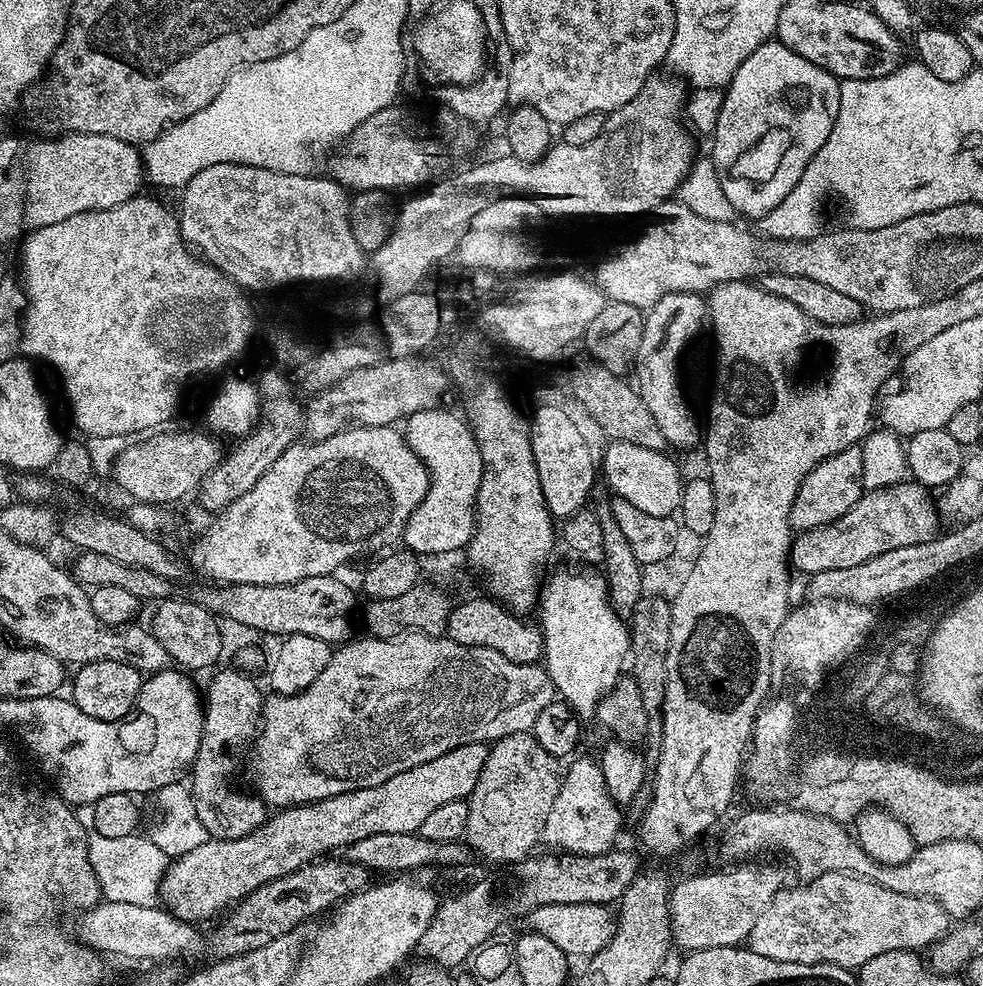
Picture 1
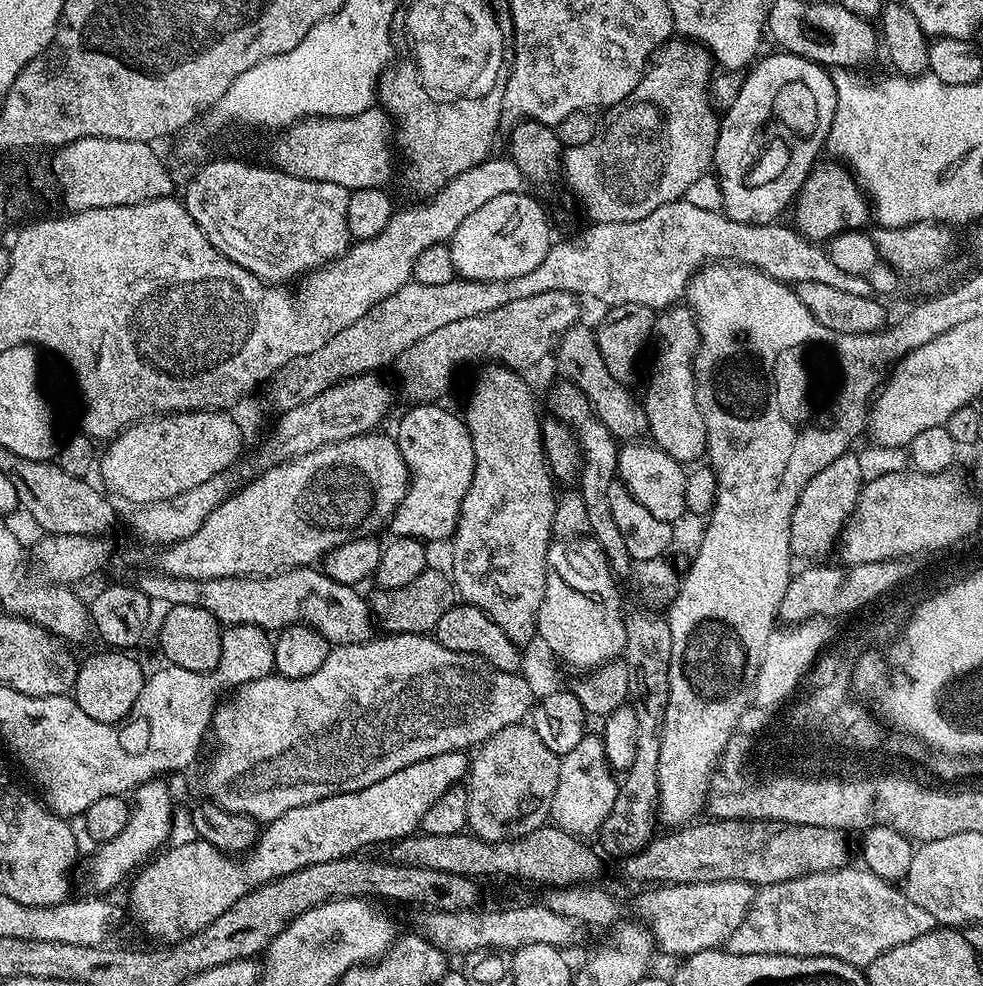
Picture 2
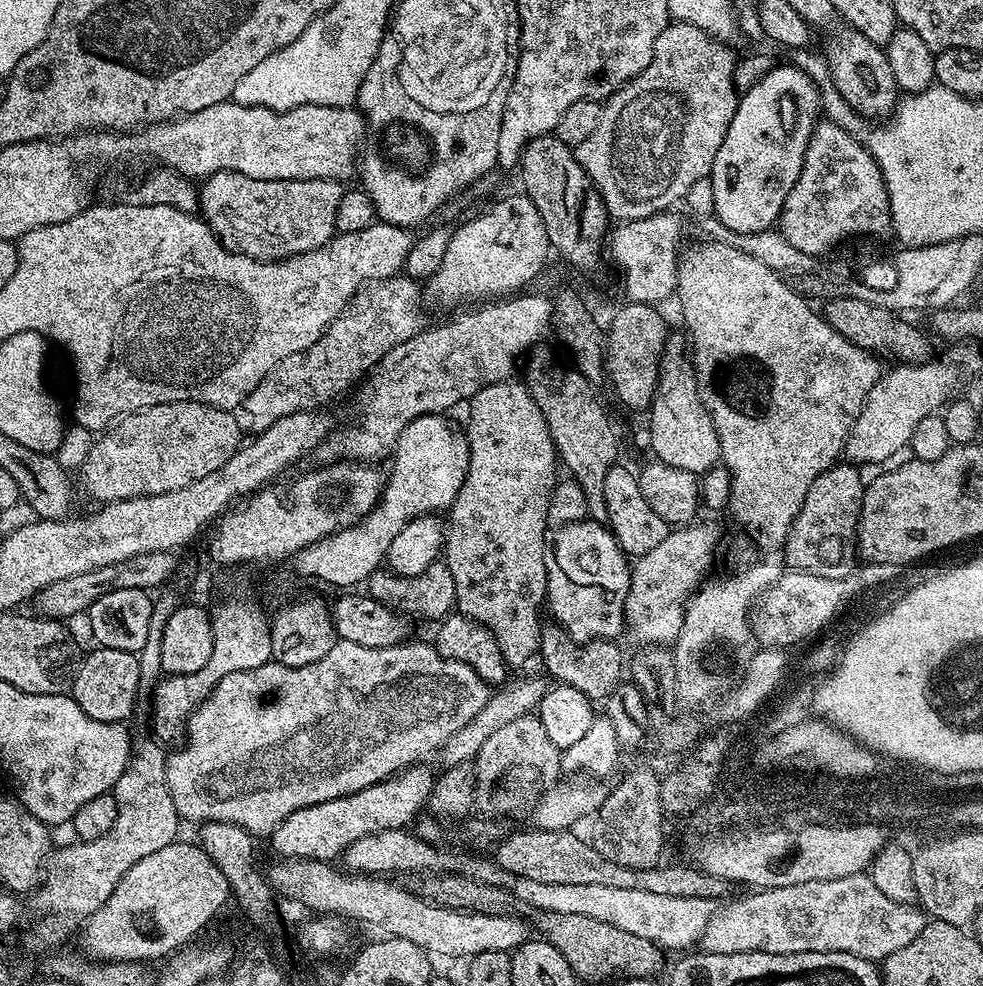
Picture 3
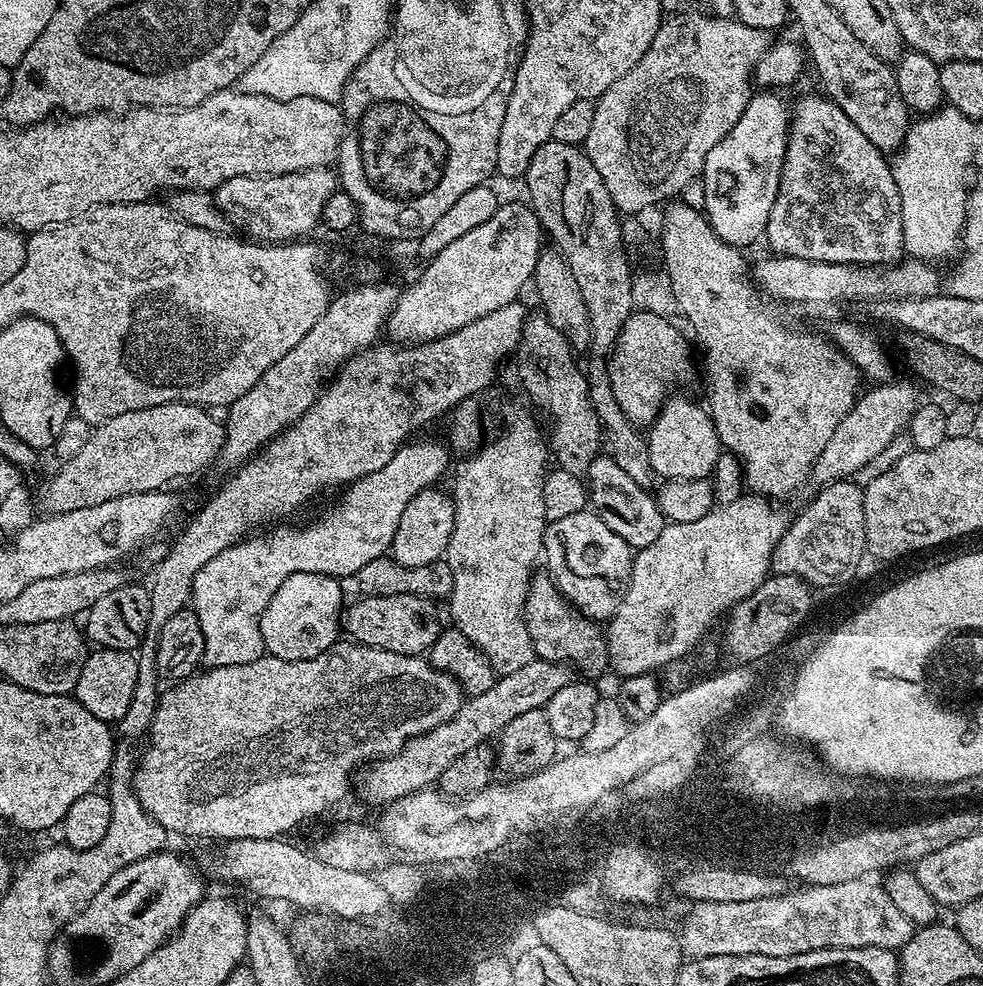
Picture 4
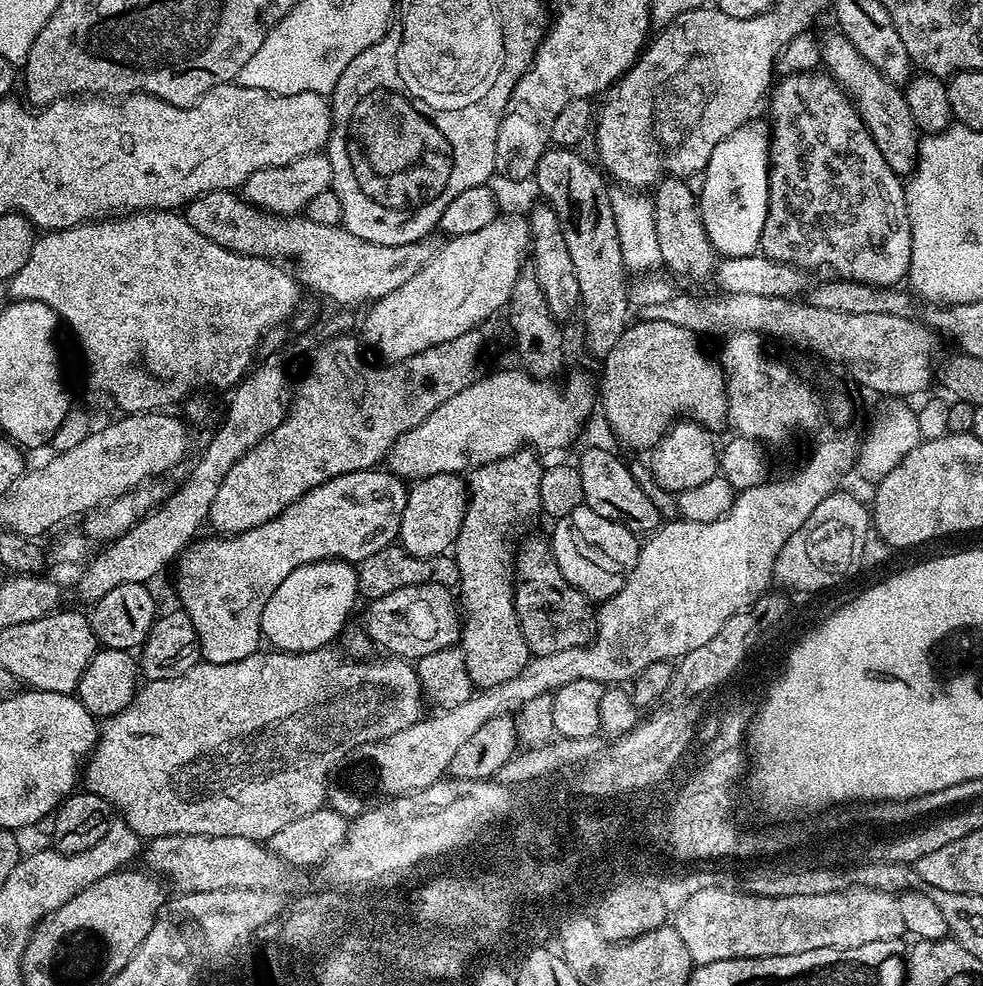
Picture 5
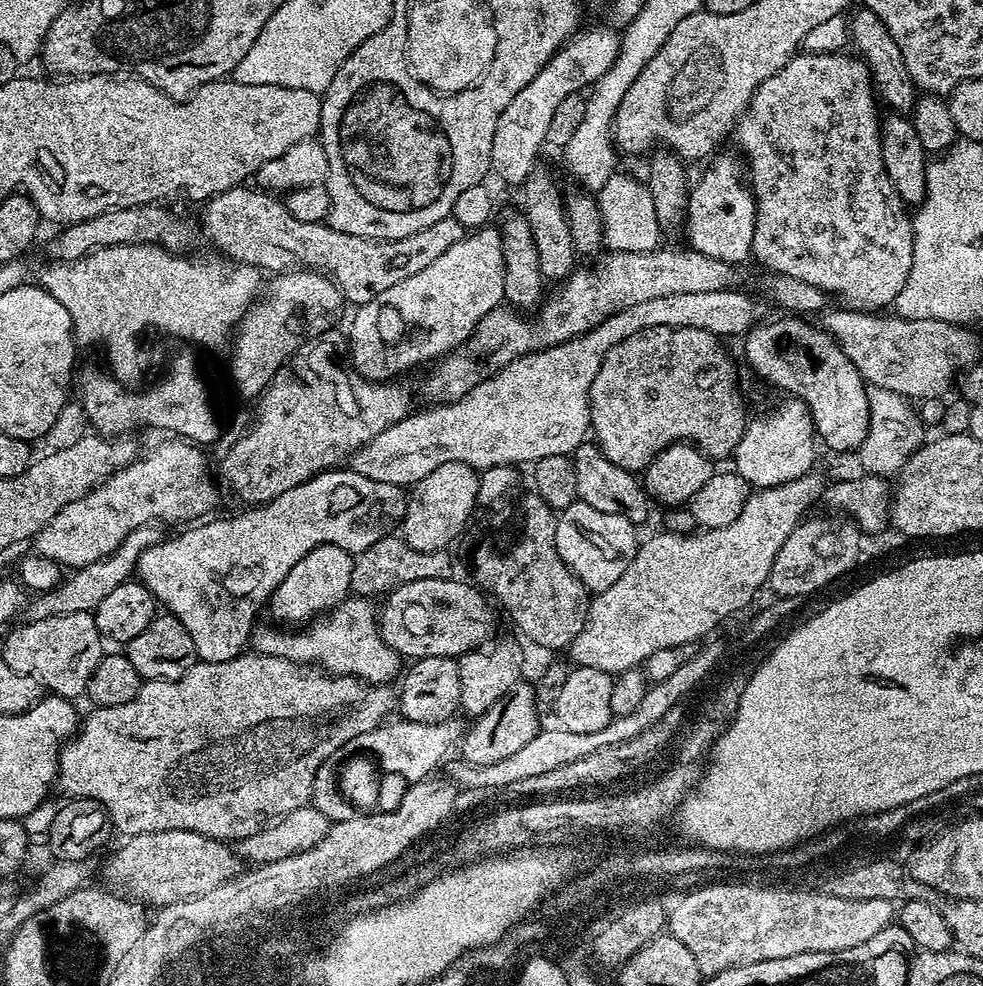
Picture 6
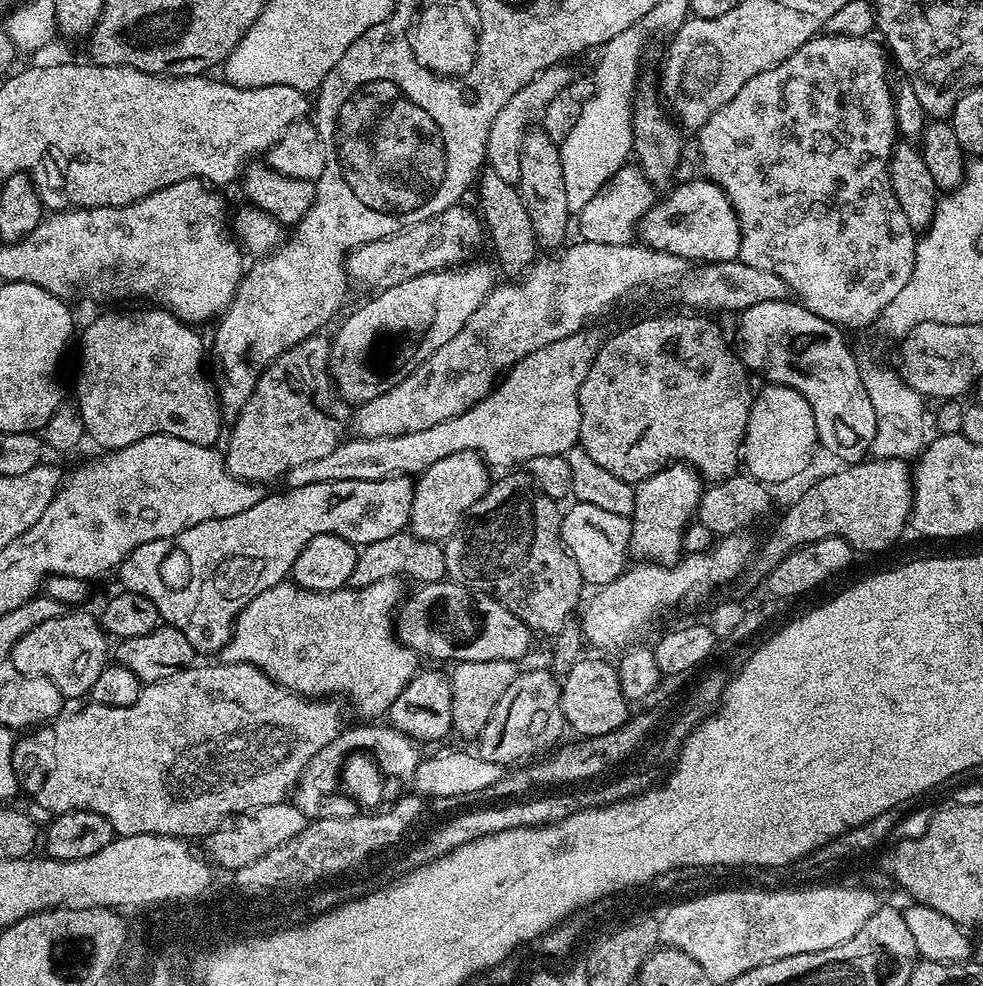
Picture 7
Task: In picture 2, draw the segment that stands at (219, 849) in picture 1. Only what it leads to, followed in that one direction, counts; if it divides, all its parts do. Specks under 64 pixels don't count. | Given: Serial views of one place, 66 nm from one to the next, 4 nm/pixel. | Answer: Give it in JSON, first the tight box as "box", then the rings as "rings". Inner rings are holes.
{"box":[128,750,470,942],"rings":[[[457,750],[446,754],[434,754],[434,758],[422,758],[422,762],[414,762],[414,766],[402,766],[402,770],[394,770],[390,778],[382,778],[382,782],[374,782],[374,786],[366,786],[357,792],[334,794],[330,798],[322,798],[318,802],[310,802],[306,806],[294,806],[294,810],[286,810],[282,818],[274,818],[263,825],[260,837],[254,847],[247,849],[239,858],[226,853],[220,848],[210,846],[210,842],[197,838],[186,845],[171,845],[167,850],[153,856],[150,862],[135,873],[131,881],[132,893],[128,896],[128,908],[132,916],[140,924],[145,924],[150,931],[156,932],[157,941],[175,942],[185,936],[201,932],[218,914],[226,914],[238,898],[255,888],[261,888],[272,880],[282,878],[286,874],[294,874],[306,866],[314,866],[318,862],[330,862],[338,858],[346,858],[363,853],[371,844],[391,845],[404,836],[411,836],[417,831],[426,810],[442,798],[450,788],[457,787],[467,777],[470,756],[467,751]]]}

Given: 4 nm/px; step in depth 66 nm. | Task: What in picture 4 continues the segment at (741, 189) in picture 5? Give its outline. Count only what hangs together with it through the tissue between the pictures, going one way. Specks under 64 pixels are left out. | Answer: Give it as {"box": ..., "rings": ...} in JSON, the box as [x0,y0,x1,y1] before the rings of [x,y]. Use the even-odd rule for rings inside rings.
{"box":[702,90,790,250],"rings":[[[764,90],[753,95],[751,102],[748,103],[742,114],[742,118],[738,118],[738,122],[734,122],[734,130],[730,130],[730,134],[726,134],[726,138],[722,138],[722,142],[718,142],[718,146],[714,146],[714,150],[710,150],[710,154],[706,154],[706,162],[702,173],[705,180],[705,206],[702,211],[708,217],[708,225],[714,230],[714,234],[718,234],[718,238],[722,238],[722,242],[732,244],[735,248],[741,250],[747,249],[747,244],[752,244],[756,239],[761,239],[764,236],[766,222],[770,218],[770,210],[774,210],[774,202],[778,198],[780,174],[784,165],[784,155],[788,149],[788,125],[790,123],[790,104],[787,104],[780,96],[783,95],[772,90]]]}

